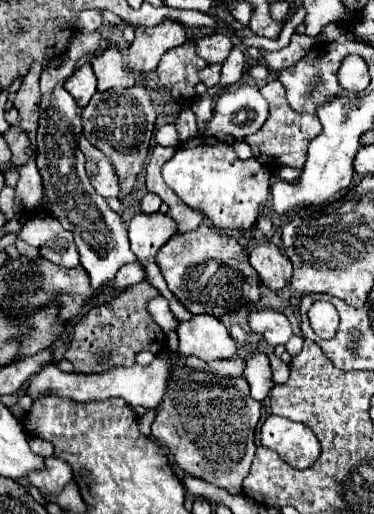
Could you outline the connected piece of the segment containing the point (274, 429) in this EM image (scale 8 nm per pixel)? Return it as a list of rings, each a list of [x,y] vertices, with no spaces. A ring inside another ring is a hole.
[[[271,415],[261,427],[261,445],[277,451],[291,467],[307,469],[319,455],[321,445],[317,435],[303,423]]]

